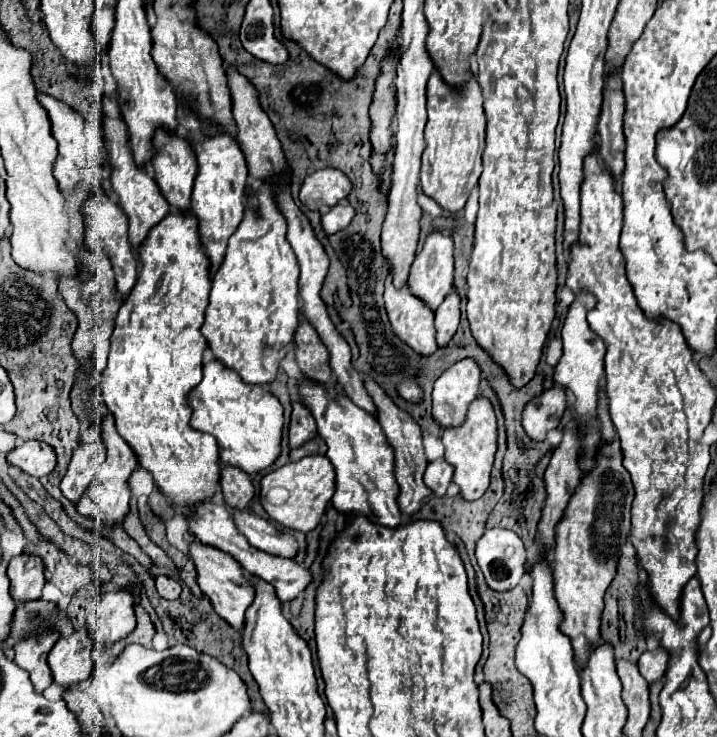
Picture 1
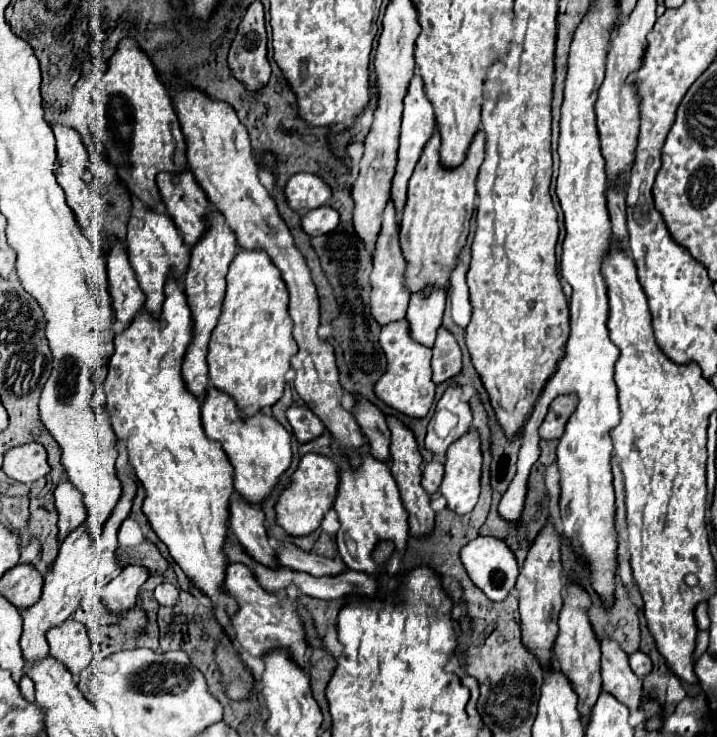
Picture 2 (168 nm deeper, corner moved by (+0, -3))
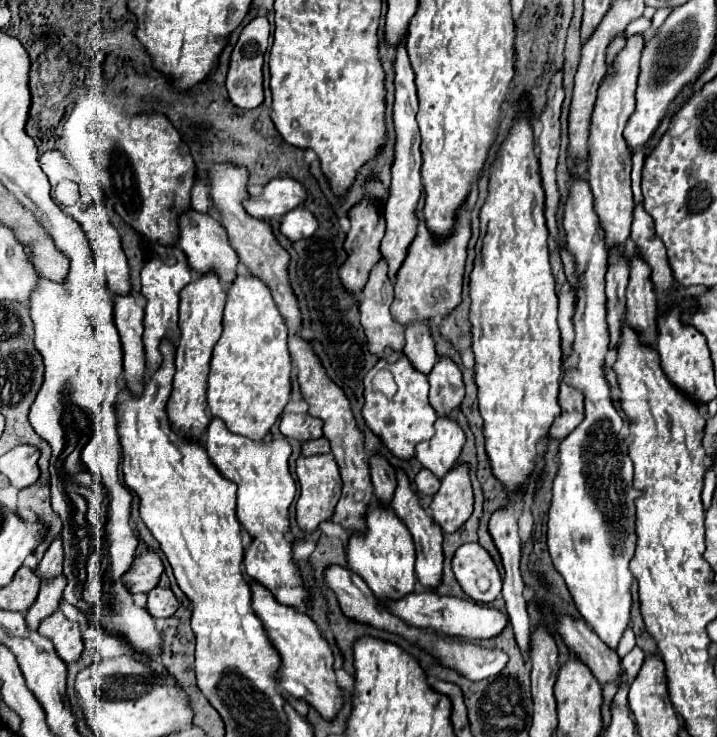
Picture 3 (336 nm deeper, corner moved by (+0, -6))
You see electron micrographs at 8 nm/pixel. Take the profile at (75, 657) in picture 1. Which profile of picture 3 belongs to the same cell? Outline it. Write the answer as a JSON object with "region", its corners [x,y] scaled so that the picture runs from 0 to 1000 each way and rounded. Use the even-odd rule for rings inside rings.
{"region":[[[85,828],[74,830],[71,836],[66,836],[54,847],[52,858],[60,860],[60,863],[66,863],[74,871],[77,885],[93,901],[105,898],[113,890],[113,885],[116,885],[116,868],[113,868],[110,847],[93,841]]]}

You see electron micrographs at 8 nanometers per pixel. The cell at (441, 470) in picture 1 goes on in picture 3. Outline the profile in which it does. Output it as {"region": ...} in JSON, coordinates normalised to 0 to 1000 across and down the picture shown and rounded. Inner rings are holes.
{"region":[[[590,635],[590,638],[579,646],[579,659],[582,659],[582,668],[604,673],[604,670],[612,665],[612,651],[609,651],[609,646],[607,646],[604,640],[598,640],[598,638]]]}

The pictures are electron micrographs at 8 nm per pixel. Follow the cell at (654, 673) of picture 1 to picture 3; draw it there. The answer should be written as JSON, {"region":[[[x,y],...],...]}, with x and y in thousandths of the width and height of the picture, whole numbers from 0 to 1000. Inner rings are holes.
{"region":[[[883,879],[869,896],[866,896],[866,904],[869,904],[869,909],[872,909],[872,917],[874,920],[886,920],[888,917],[888,912],[894,909],[894,901],[897,901],[897,896],[900,896],[900,887],[897,887],[897,882],[894,879]]]}

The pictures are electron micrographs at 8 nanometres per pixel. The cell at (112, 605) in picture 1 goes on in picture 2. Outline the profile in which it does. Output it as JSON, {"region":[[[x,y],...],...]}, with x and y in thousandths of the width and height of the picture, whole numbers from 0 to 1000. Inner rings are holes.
{"region":[[[197,767],[174,769],[146,796],[144,818],[146,818],[149,829],[158,832],[158,834],[166,834],[166,832],[185,826],[188,815],[191,815],[191,805],[194,805],[197,794],[205,788],[205,783],[208,783],[208,777]]]}

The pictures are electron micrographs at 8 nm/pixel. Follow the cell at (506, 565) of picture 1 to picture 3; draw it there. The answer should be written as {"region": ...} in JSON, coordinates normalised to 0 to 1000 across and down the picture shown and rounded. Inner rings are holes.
{"region":[[[646,738],[632,754],[632,776],[646,803],[671,820],[688,817],[699,806],[699,782],[668,738]]]}

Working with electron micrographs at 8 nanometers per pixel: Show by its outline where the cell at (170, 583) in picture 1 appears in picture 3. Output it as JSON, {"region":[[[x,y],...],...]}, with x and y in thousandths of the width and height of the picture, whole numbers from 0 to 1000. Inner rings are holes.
{"region":[[[213,798],[205,806],[205,828],[213,839],[236,839],[247,830],[250,817],[244,811],[244,806],[238,803],[238,798]]]}

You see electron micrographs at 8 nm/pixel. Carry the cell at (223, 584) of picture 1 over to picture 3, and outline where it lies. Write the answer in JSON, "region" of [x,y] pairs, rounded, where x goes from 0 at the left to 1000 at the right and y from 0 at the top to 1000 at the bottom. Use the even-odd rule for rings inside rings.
{"region":[[[350,790],[350,798],[353,798],[353,828],[370,847],[372,863],[392,887],[392,909],[389,909],[392,934],[397,936],[400,944],[409,944],[437,958],[450,972],[450,977],[467,977],[473,963],[478,961],[478,942],[467,923],[464,885],[456,868],[425,830],[386,820],[384,811],[372,803],[372,798],[367,798],[358,790]]]}

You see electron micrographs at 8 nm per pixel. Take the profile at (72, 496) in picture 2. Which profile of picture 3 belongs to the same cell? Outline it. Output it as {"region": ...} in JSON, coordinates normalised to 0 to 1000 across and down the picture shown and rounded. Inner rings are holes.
{"region":[[[77,730],[77,735],[68,741],[60,760],[54,763],[52,773],[57,784],[79,784],[85,771],[88,771],[88,741],[85,741],[85,730]]]}

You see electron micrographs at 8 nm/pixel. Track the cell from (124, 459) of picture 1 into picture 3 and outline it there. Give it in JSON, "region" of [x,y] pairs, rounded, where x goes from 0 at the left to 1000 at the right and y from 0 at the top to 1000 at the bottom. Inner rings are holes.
{"region":[[[82,782],[79,787],[57,787],[54,809],[38,830],[38,847],[40,847],[43,855],[52,855],[54,844],[82,825],[88,798],[91,798],[91,784],[88,782]]]}

